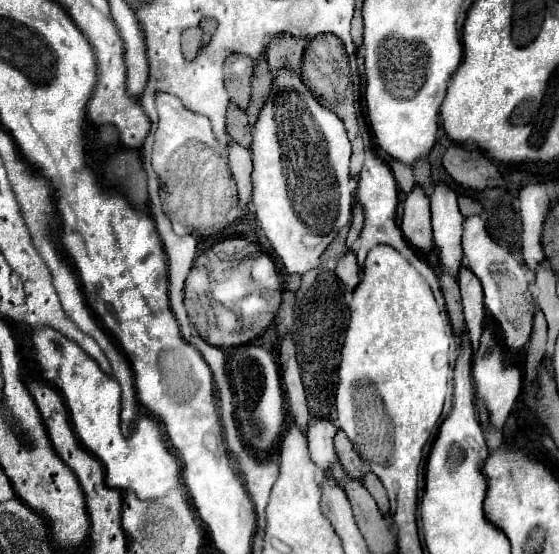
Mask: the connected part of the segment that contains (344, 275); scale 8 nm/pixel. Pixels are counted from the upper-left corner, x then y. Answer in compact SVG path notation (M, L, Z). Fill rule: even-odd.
M348 252L348 254L342 256L342 260L338 262L336 274L338 274L338 278L344 282L344 286L346 286L350 292L360 284L360 270L358 270L354 252Z

